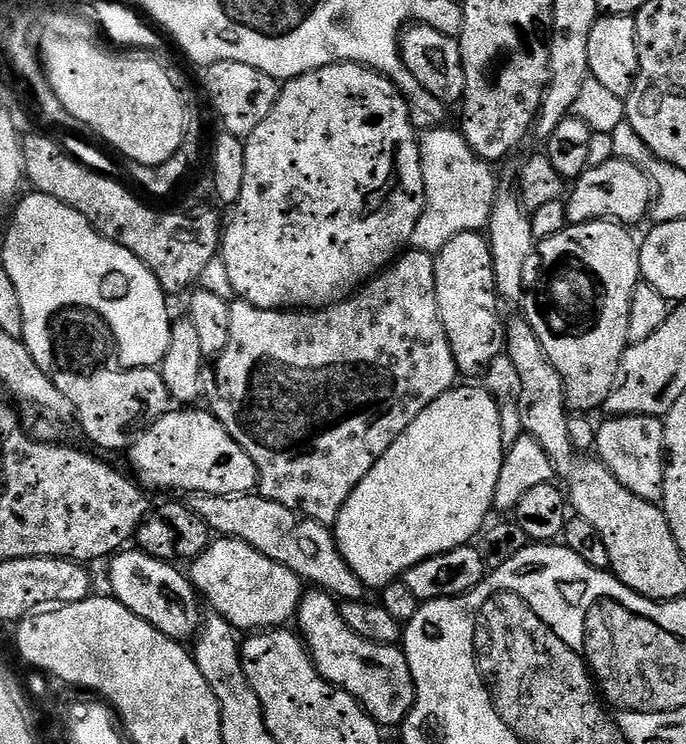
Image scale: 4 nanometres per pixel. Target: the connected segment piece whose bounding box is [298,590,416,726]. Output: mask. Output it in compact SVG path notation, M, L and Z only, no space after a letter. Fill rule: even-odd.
M319 590L303 593L298 613L299 624L299 635L322 678L354 697L377 724L403 725L416 697L410 662L404 656L403 647L375 644L354 634L354 630L350 630L342 618L340 604L327 592Z

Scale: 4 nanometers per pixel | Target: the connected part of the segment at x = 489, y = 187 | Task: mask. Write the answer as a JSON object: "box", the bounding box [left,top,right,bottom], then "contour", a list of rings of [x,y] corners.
{"box":[410,127,498,254],"contour":[[[448,127],[427,129],[419,137],[424,209],[410,241],[417,252],[435,254],[446,246],[446,242],[450,242],[450,238],[458,238],[458,234],[483,233],[496,201],[498,185],[492,173],[493,165],[470,150],[463,132]]]}

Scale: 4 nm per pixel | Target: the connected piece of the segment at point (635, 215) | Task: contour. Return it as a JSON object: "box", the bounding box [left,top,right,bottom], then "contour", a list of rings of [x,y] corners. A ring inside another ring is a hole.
{"box":[564,158,653,226],"contour":[[[613,158],[607,160],[602,166],[585,168],[584,172],[576,177],[567,193],[564,210],[568,215],[568,224],[584,224],[588,220],[614,220],[617,224],[633,226],[632,224],[638,223],[643,216],[645,219],[649,215],[653,195],[652,181],[642,170],[638,170],[638,166],[634,166],[625,160]]]}

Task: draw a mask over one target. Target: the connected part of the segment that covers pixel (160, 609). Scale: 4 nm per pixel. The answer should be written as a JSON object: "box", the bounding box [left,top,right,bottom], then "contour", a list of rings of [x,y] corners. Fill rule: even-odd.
{"box":[108,550,202,641],"contour":[[[121,550],[111,557],[109,564],[112,565],[108,568],[111,595],[122,606],[126,606],[126,610],[142,618],[142,622],[150,622],[154,630],[172,640],[191,641],[200,631],[202,623],[202,604],[191,579],[185,573],[183,576],[175,563],[159,560],[139,550],[128,551]]]}

